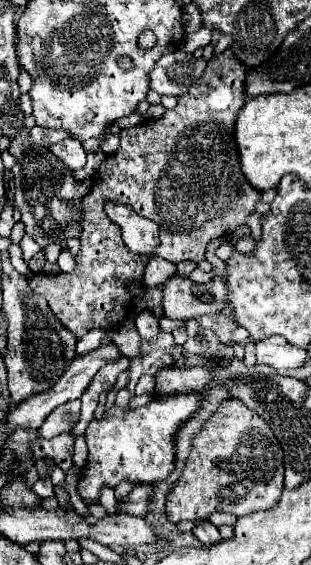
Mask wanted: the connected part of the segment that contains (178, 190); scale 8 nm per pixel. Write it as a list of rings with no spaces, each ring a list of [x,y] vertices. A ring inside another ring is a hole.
[[[226,49],[222,55],[216,55],[216,57],[212,57],[212,59],[208,61],[206,71],[204,71],[202,77],[196,81],[196,85],[192,85],[192,87],[188,89],[188,93],[180,95],[180,97],[178,97],[178,105],[176,105],[174,109],[166,111],[164,117],[160,117],[160,119],[148,119],[148,121],[144,121],[144,123],[140,123],[140,125],[136,125],[136,127],[130,127],[130,129],[120,131],[120,147],[118,147],[118,151],[116,151],[114,155],[108,155],[108,157],[102,161],[102,165],[98,167],[96,175],[94,175],[94,183],[92,183],[92,187],[90,187],[90,193],[82,199],[80,251],[78,251],[78,255],[76,255],[76,267],[74,267],[72,275],[68,275],[68,273],[58,273],[58,275],[32,273],[32,275],[28,277],[28,285],[30,285],[36,293],[40,293],[40,295],[46,297],[46,301],[48,301],[52,313],[54,313],[54,315],[62,321],[62,325],[64,325],[66,329],[70,329],[76,337],[86,335],[90,329],[110,329],[110,325],[120,323],[120,321],[128,315],[130,303],[134,301],[134,293],[132,293],[128,287],[132,285],[132,281],[142,281],[142,269],[144,269],[144,267],[142,267],[142,265],[144,265],[144,263],[142,263],[142,257],[140,257],[140,255],[134,255],[134,253],[124,245],[120,227],[118,227],[114,221],[110,221],[110,217],[108,217],[106,211],[104,211],[106,201],[116,201],[116,203],[132,205],[138,215],[142,215],[142,217],[154,221],[154,223],[160,227],[160,247],[158,247],[160,257],[164,257],[164,259],[168,259],[168,261],[172,261],[172,263],[180,263],[180,261],[186,261],[186,259],[190,259],[190,261],[194,261],[194,263],[200,263],[200,261],[204,259],[206,245],[208,245],[212,239],[216,239],[216,237],[220,237],[220,235],[224,235],[224,233],[230,233],[230,231],[234,231],[236,227],[240,227],[240,225],[246,223],[246,217],[254,211],[254,203],[260,199],[260,193],[250,187],[250,183],[246,181],[246,177],[244,177],[244,173],[242,173],[240,163],[238,163],[238,147],[236,147],[236,141],[234,141],[234,125],[236,125],[236,119],[238,119],[238,111],[240,111],[242,105],[246,103],[244,91],[246,91],[246,69],[244,69],[242,63],[232,55],[232,51]]]

